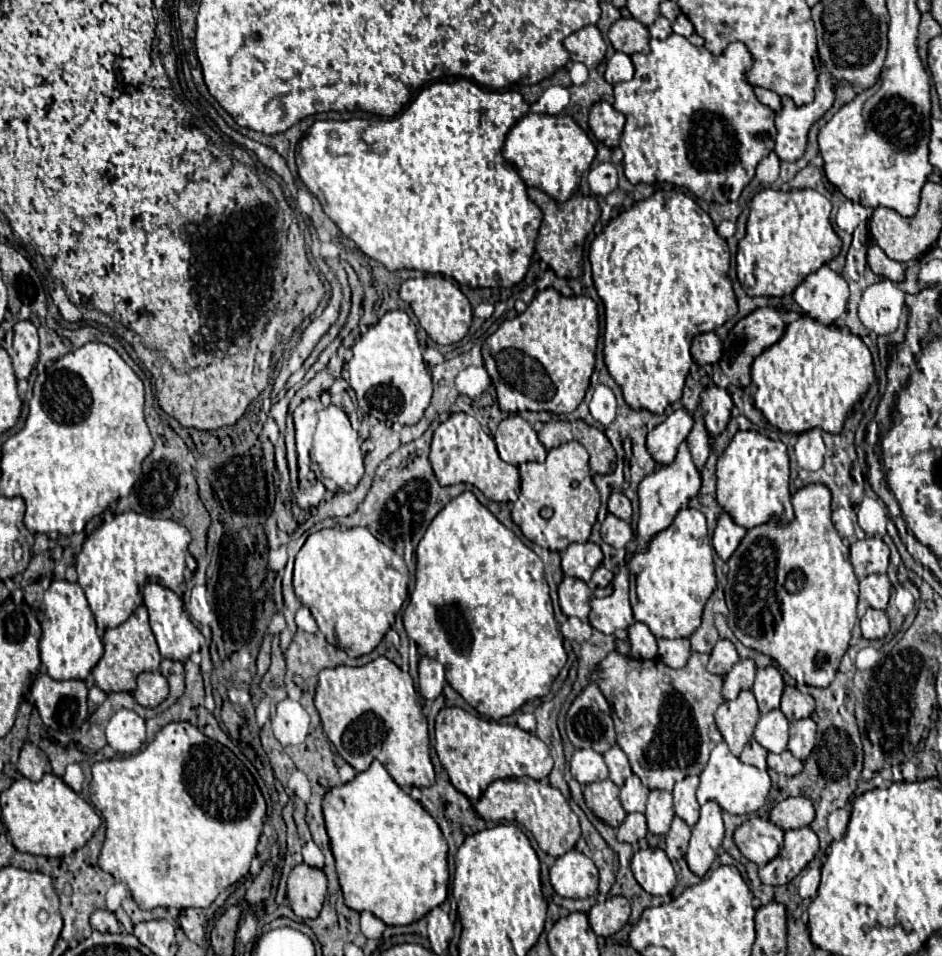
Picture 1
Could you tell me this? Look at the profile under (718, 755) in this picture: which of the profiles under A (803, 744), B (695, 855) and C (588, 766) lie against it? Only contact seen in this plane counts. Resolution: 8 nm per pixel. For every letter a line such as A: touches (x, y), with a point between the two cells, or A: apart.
A: apart
B: touches (715, 802)
C: apart

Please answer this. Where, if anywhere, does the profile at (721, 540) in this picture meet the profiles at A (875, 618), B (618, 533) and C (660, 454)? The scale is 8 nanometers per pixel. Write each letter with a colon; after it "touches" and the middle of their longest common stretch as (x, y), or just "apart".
A: apart
B: apart
C: apart

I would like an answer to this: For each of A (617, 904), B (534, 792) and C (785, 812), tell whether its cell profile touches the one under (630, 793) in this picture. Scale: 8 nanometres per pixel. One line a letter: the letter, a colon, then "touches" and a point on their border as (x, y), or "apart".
A: apart
B: apart
C: apart

